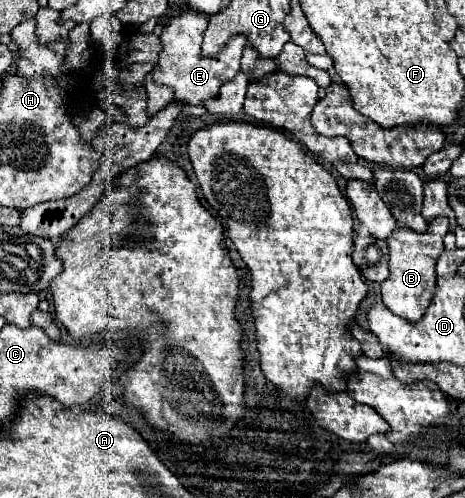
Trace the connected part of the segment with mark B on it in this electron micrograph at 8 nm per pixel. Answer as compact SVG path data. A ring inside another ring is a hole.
M436 216L428 222L428 230L422 234L416 234L414 230L408 228L398 228L396 234L392 232L386 242L390 250L390 276L380 284L382 290L382 300L388 306L388 310L396 312L408 322L418 322L428 308L428 302L432 300L432 290L434 290L434 278L436 278L436 258L444 250L444 236L448 232L448 218L446 216Z

